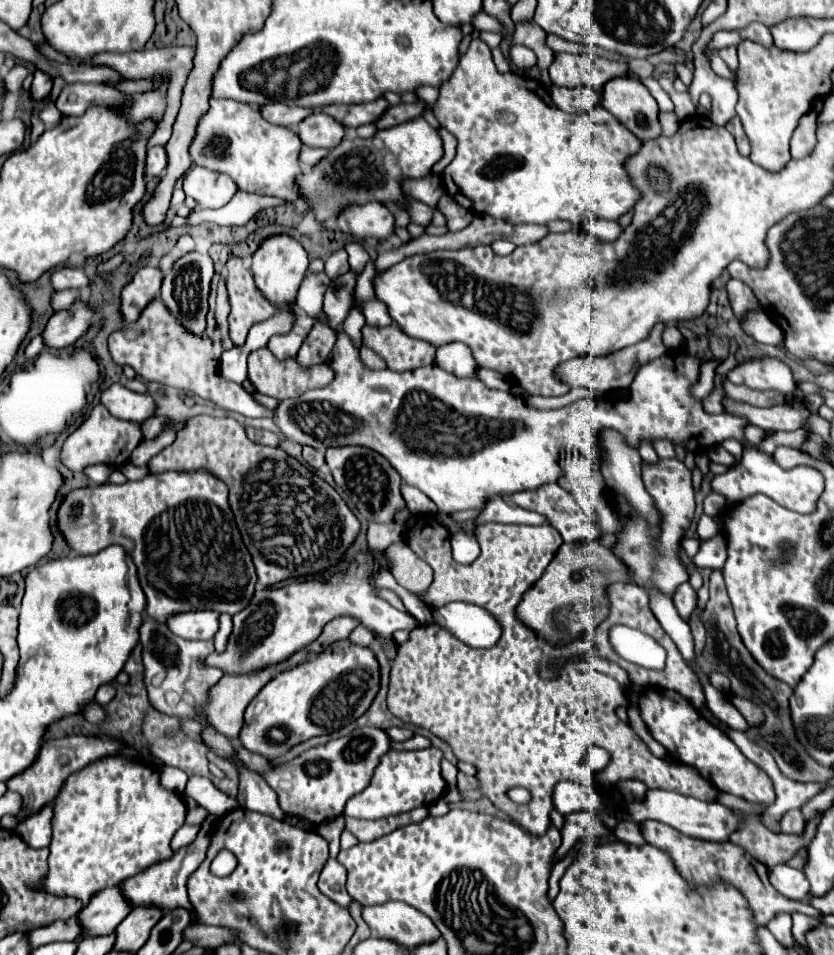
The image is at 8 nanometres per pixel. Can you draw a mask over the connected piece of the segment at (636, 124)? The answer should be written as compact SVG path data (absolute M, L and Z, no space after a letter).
M635 76L609 80L603 88L603 108L621 120L641 142L657 138L661 126L657 120L659 108L655 98L649 94L645 84Z

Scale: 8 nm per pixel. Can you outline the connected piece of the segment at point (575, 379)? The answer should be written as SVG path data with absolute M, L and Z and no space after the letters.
M655 324L653 332L649 332L649 336L645 340L641 340L641 342L629 346L629 348L623 348L615 354L609 354L609 356L579 356L579 358L567 360L565 364L557 366L557 378L565 380L571 388L583 387L590 391L599 390L599 392L623 390L633 382L635 372L643 364L647 364L647 362L651 362L651 360L655 360L655 358L659 358L667 352L667 348L661 342L663 328L665 328L665 324Z

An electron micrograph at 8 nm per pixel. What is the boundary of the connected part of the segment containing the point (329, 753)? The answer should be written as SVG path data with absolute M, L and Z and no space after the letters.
M371 726L355 728L351 734L331 740L323 746L315 746L277 768L263 768L259 754L253 754L237 744L237 756L243 760L247 768L265 776L267 784L275 790L279 798L281 810L285 814L301 816L315 826L343 814L345 802L371 782L373 770L379 764L379 758L387 750L389 750L389 738L385 730Z

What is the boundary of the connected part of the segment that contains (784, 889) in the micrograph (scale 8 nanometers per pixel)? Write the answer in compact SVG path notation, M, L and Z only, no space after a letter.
M779 864L773 868L773 888L777 888L777 892L781 892L785 898L803 900L807 898L809 882L803 870L795 870L787 864Z

